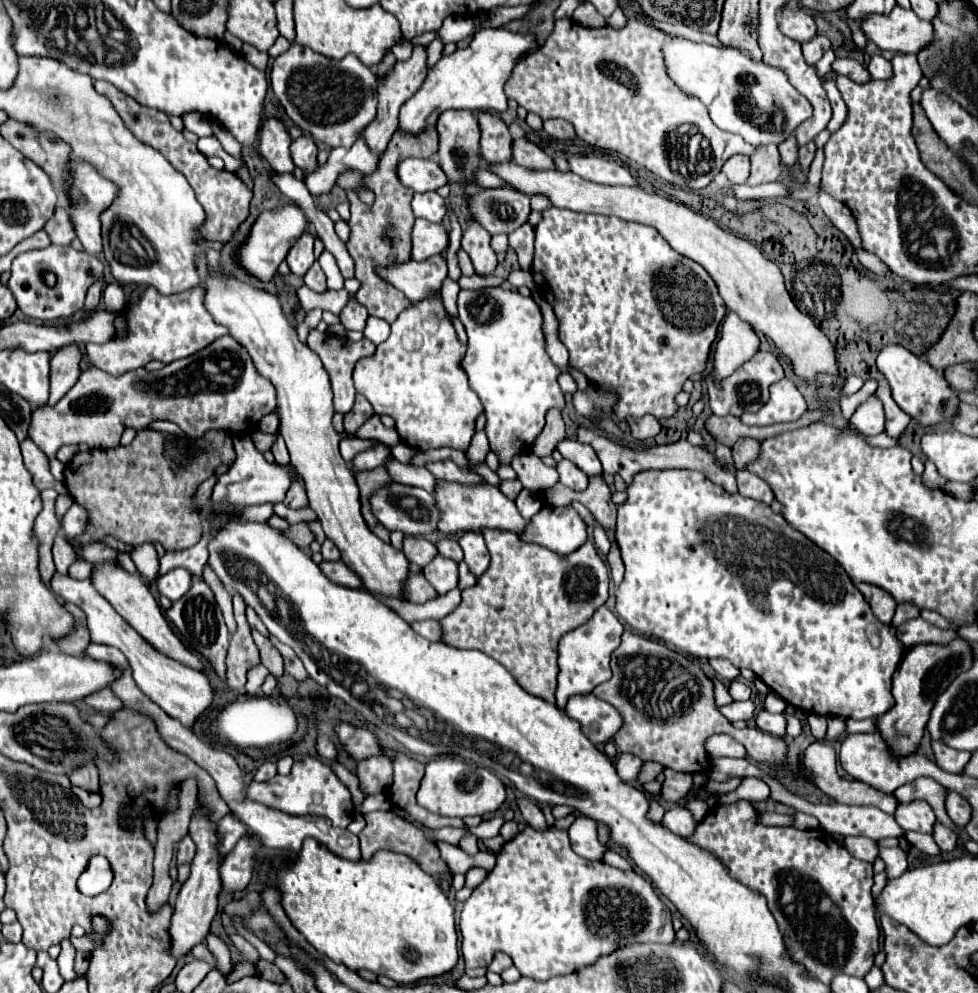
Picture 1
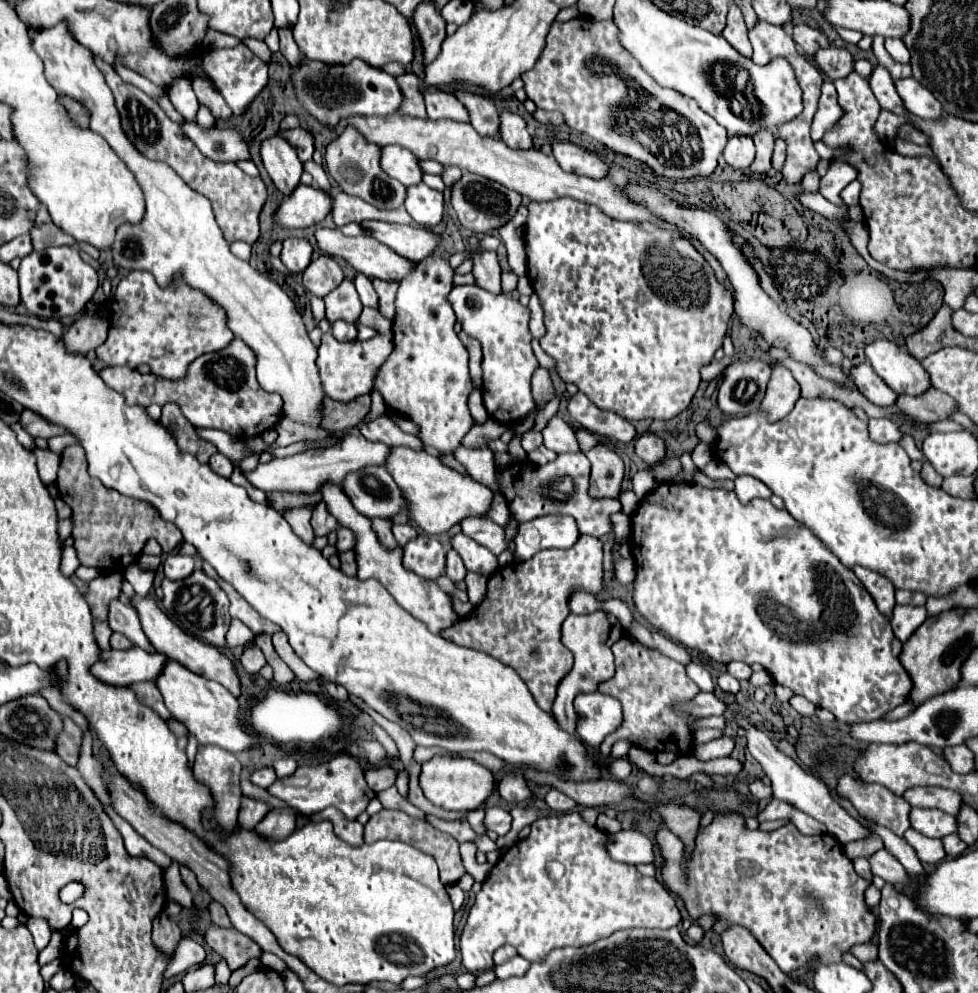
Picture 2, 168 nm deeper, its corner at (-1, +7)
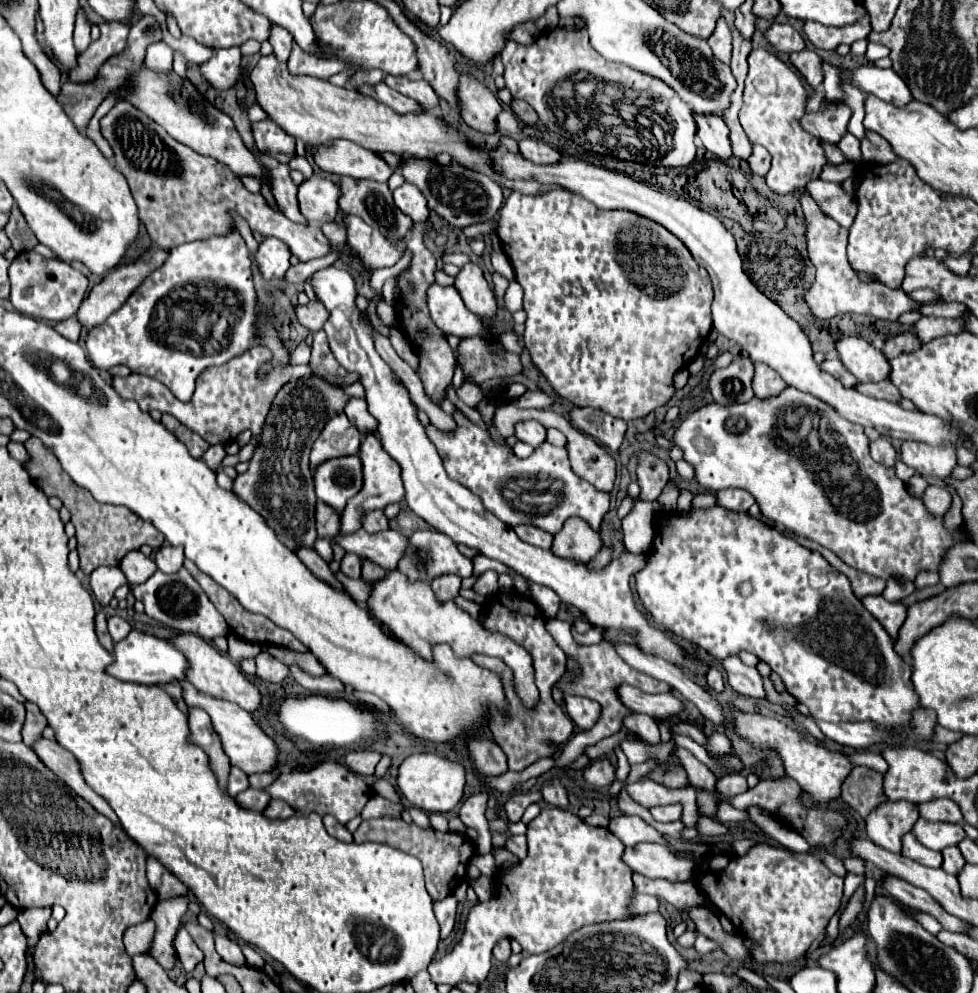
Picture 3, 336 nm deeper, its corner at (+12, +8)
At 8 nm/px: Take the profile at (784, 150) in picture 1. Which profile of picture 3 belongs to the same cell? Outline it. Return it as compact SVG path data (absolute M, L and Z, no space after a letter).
M752 146L752 154L748 158L748 164L750 164L750 170L756 174L756 176L766 176L768 172L768 166L770 166L770 154L768 150L764 150L764 146Z

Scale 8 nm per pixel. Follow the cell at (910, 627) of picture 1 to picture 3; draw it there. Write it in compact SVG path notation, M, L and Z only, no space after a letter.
M880 594L862 598L862 604L886 628L890 638L896 640L898 638L898 630L906 620L906 606L904 604L896 604L896 602L888 602Z

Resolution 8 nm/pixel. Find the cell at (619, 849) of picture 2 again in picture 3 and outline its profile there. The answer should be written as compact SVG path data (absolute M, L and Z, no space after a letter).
M638 844L626 848L624 862L648 878L662 878L668 882L694 880L696 864L686 858L678 858L672 850L662 844Z

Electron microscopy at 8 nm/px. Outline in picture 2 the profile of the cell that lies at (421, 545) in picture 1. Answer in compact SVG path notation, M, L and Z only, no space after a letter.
M407 523L407 525L393 525L393 535L397 539L397 543L403 547L403 543L409 543L409 539L415 539L419 535L419 531Z

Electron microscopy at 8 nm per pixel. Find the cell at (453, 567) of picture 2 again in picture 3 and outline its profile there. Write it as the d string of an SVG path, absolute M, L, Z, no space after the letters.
M446 574L434 578L432 582L432 592L436 594L436 598L440 598L440 602L454 600L458 596L458 590L460 590L460 578L456 578L456 574Z

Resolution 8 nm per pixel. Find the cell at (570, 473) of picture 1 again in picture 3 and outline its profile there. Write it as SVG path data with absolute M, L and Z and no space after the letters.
M460 408L454 412L454 422L456 428L452 432L442 432L428 424L426 434L436 446L448 476L478 494L484 506L504 524L512 528L518 524L532 524L556 534L566 518L580 516L594 530L600 528L600 522L610 508L610 494L596 490L590 482L572 472L566 448L542 442L528 458L518 458L512 448L494 442L486 428L470 422Z

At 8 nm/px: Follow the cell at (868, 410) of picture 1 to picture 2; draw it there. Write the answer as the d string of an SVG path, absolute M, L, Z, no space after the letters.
M869 419L867 429L869 429L869 437L877 443L889 443L889 441L895 443L901 439L899 427L889 419Z

